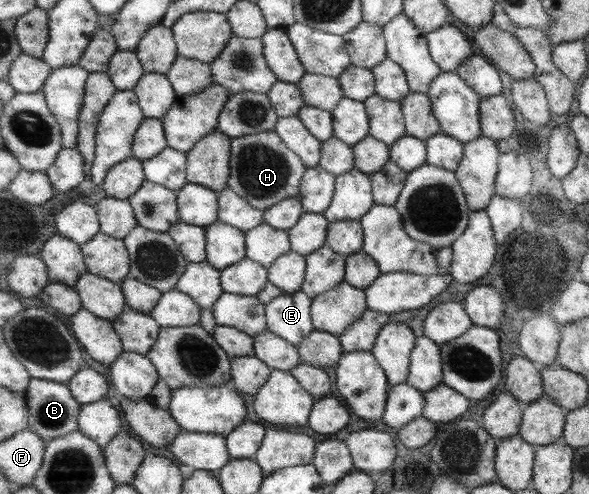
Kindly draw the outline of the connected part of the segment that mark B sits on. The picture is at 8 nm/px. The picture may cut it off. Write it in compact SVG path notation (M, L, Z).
M32 378L25 393L30 408L28 428L39 434L41 438L49 442L80 430L78 416L80 415L82 404L73 396L72 390L67 383Z

